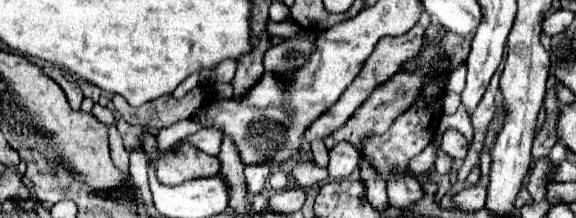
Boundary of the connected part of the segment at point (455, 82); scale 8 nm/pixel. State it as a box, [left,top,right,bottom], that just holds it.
[448,64,466,94]

